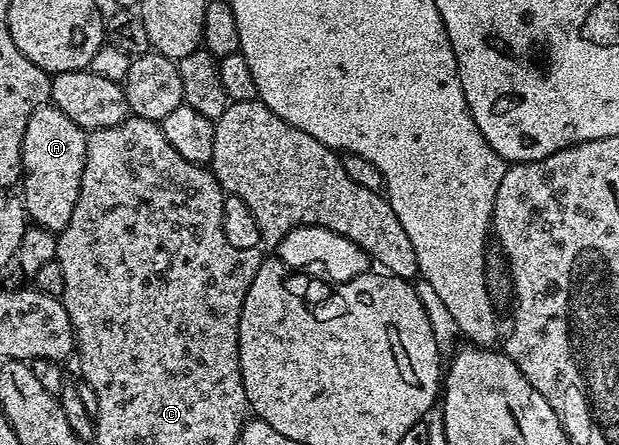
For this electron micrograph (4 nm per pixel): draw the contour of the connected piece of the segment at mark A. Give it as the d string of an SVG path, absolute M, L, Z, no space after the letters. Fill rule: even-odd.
M46 104L31 112L31 120L27 120L27 132L23 132L23 177L19 182L19 190L25 193L25 213L34 227L54 232L67 228L67 220L71 220L71 212L75 212L75 204L79 200L86 137L86 131L81 130L75 120L63 116L63 112L59 112L55 105Z

